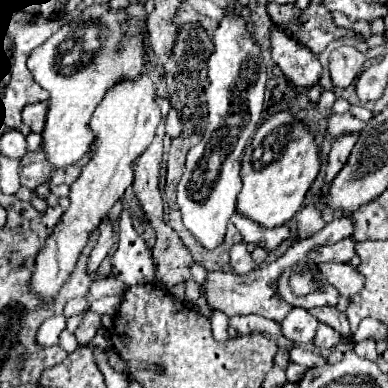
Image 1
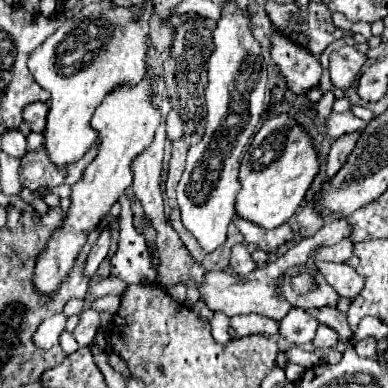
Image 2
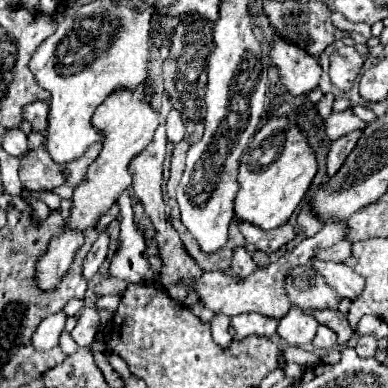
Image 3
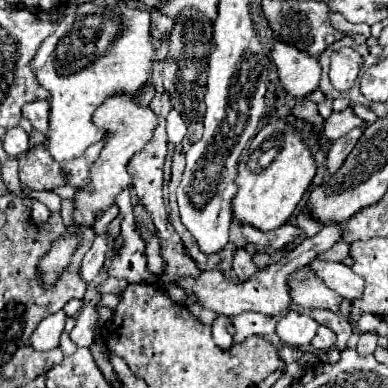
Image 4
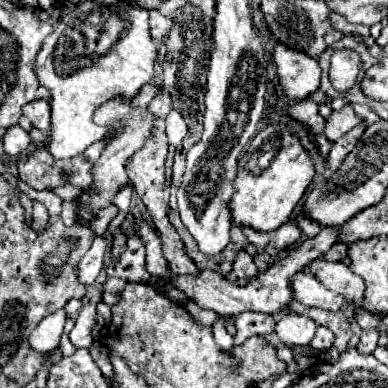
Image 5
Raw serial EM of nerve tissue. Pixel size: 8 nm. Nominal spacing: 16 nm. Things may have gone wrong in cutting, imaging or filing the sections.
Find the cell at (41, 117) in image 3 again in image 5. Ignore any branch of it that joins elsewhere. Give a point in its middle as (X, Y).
(39, 111)

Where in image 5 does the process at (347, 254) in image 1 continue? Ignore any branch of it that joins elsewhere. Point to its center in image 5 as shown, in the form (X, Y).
(338, 253)

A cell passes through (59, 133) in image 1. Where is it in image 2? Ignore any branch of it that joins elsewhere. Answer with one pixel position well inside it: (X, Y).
(79, 71)

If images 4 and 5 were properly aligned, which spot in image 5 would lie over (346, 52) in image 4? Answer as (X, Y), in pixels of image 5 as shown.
(346, 52)

